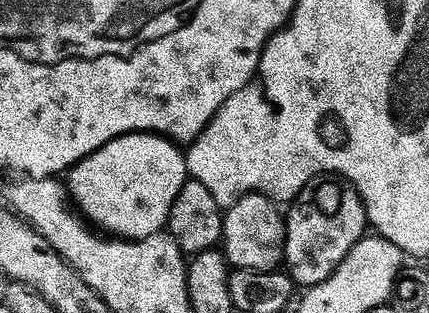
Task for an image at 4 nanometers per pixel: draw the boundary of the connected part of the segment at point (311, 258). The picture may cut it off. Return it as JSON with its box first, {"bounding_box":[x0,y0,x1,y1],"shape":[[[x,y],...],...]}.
{"bounding_box":[283,179,368,286],"shape":[[[316,179],[307,185],[290,202],[285,213],[285,247],[283,265],[296,286],[321,284],[349,254],[350,248],[368,232],[367,212],[354,187],[342,179]]]}

